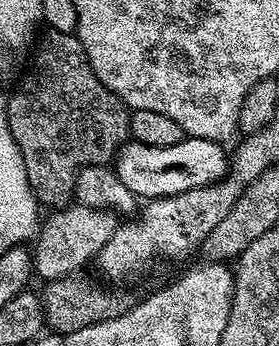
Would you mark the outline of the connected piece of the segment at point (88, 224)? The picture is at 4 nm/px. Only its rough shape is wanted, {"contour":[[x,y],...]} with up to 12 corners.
{"contour":[[65,205],[43,220],[34,271],[65,279],[91,264],[113,212]]}

